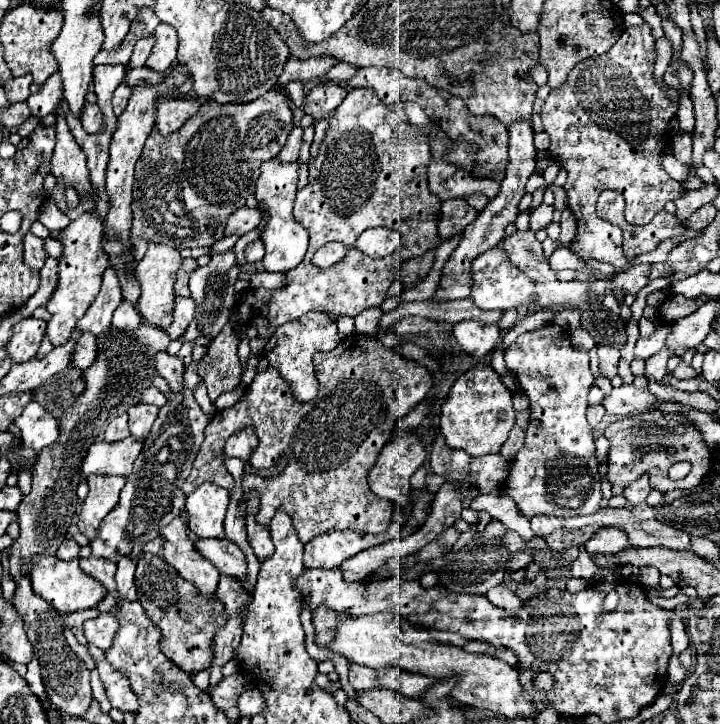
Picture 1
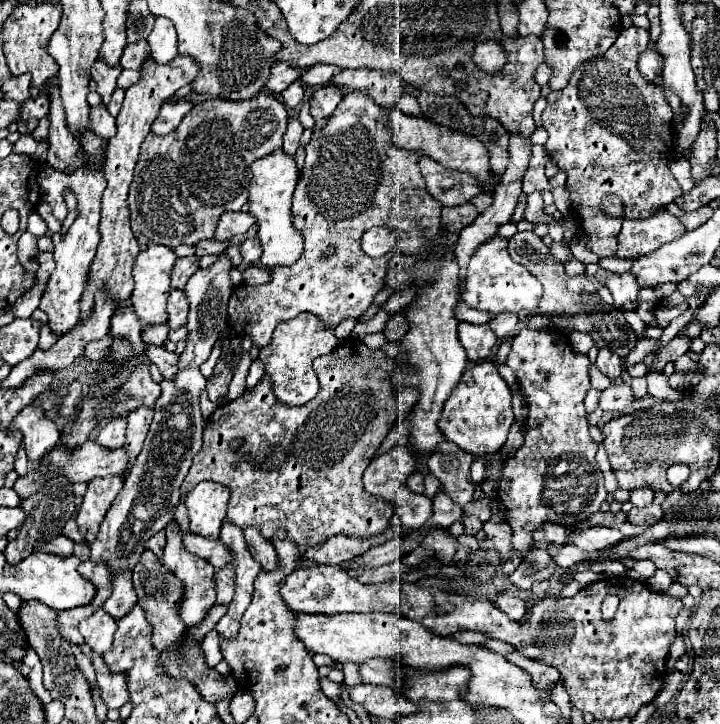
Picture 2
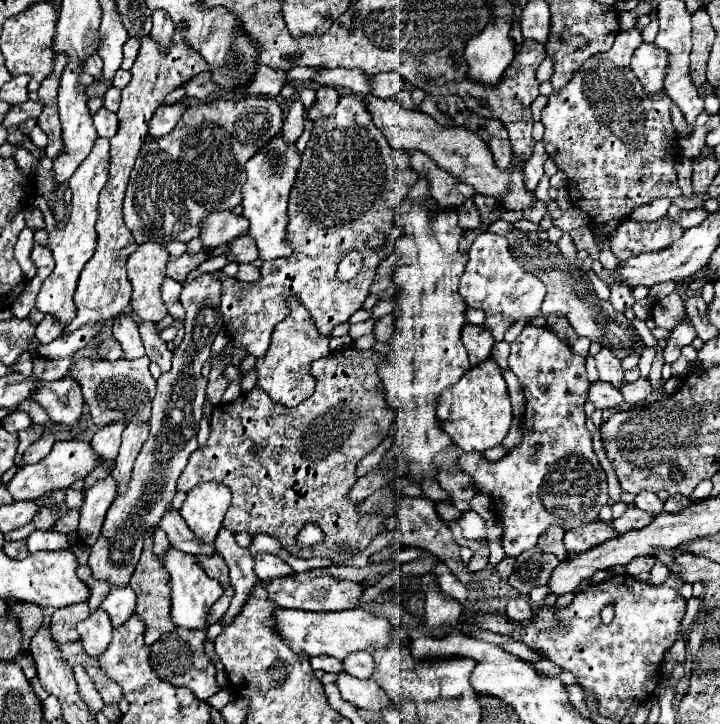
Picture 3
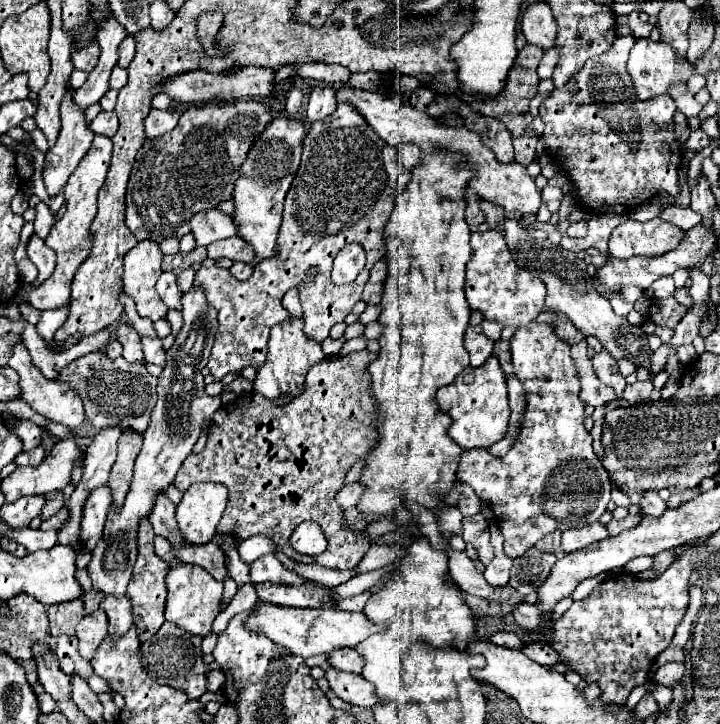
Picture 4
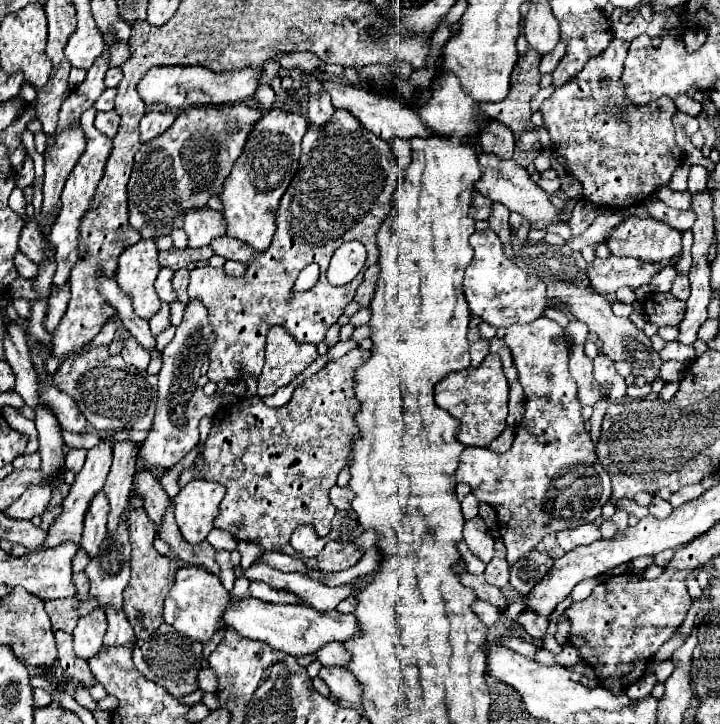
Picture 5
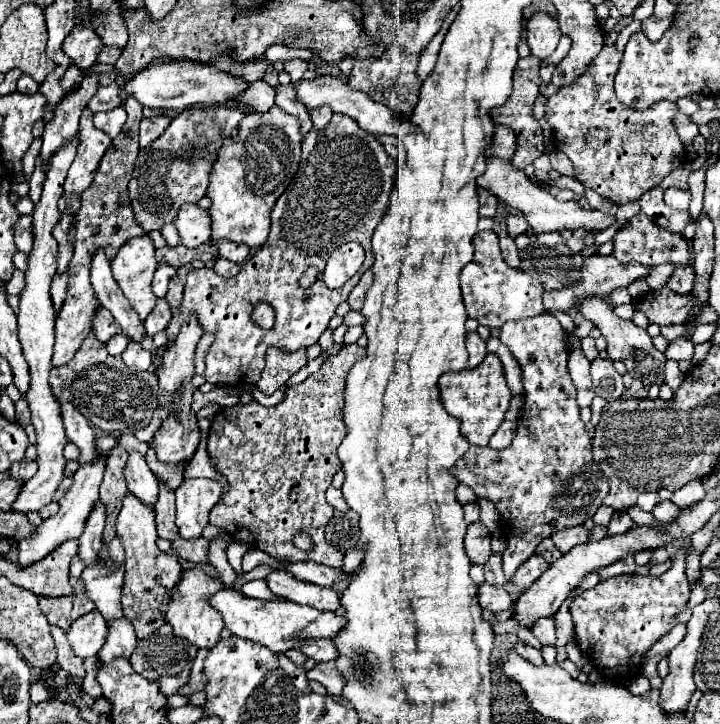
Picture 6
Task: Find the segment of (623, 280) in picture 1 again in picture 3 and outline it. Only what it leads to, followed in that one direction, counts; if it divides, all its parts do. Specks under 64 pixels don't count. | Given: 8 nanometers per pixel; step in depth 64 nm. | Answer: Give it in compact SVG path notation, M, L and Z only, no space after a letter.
M616 282L616 284L612 284L610 288L612 288L610 304L614 306L614 310L624 312L626 308L632 308L632 306L634 306L636 300L630 296L630 286L628 286L628 284L620 284L620 282Z

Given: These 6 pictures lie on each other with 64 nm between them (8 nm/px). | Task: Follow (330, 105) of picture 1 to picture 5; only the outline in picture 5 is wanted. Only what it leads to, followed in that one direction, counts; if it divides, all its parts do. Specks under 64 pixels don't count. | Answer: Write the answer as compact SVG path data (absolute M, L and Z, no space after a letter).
M314 75L309 77L307 87L309 90L308 120L310 120L310 124L314 124L314 126L326 124L334 114L334 106L330 102L330 96L322 90Z

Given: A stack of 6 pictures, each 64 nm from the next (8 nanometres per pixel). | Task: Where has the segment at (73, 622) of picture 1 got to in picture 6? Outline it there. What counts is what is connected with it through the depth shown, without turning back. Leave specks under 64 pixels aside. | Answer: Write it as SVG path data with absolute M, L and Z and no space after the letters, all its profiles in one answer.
M60 596L60 598L38 598L38 604L48 618L50 624L60 626L62 630L68 630L72 620L70 620L70 610L72 610L72 596Z

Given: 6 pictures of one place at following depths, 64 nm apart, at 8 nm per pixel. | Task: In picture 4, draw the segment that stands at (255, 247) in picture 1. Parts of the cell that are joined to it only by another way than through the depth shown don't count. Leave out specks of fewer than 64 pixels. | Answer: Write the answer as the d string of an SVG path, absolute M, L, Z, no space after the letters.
M232 236L232 238L226 238L226 240L216 240L212 242L208 248L208 258L230 258L234 262L252 262L254 260L254 248L240 240L238 236Z

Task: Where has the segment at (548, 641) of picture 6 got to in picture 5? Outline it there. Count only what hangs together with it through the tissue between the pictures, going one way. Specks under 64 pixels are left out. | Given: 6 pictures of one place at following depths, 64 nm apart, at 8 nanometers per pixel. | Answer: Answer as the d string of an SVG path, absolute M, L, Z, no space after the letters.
M522 612L518 616L518 622L522 624L522 628L536 640L544 640L546 636L546 628L548 628L548 618L546 616L536 616L532 612Z

